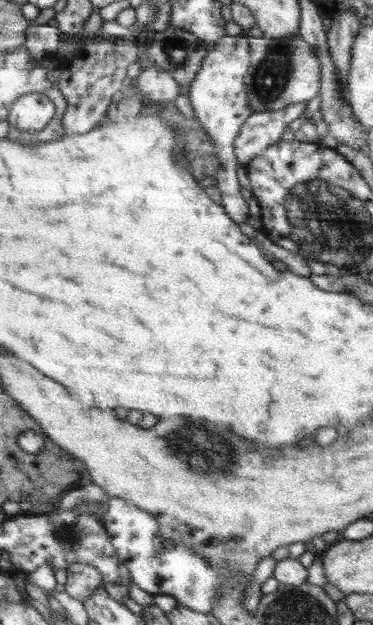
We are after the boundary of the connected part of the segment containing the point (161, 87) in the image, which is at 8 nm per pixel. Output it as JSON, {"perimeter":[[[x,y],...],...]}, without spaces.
{"perimeter":[[[148,65],[135,84],[140,88],[141,94],[150,101],[150,103],[175,103],[179,97],[179,85],[173,79],[169,72],[155,68],[155,65]]]}

